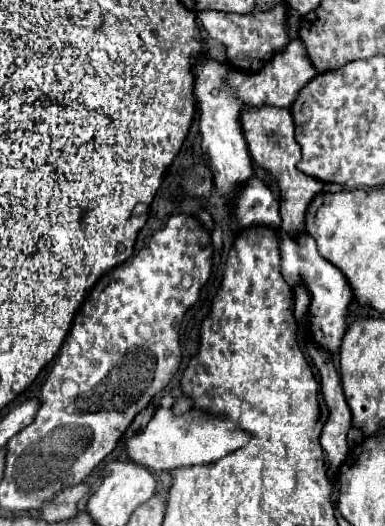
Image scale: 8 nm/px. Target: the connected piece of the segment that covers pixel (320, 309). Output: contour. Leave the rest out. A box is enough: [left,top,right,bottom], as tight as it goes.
[277,229,353,353]

